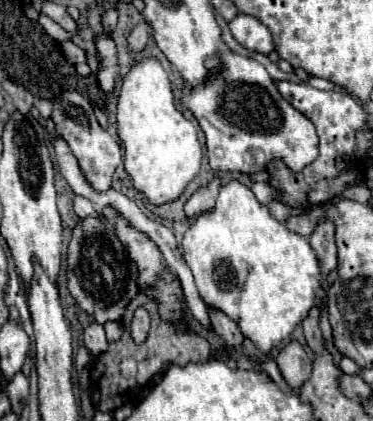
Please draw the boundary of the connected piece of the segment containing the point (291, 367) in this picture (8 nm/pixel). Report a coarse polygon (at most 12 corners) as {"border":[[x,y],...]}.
{"border":[[299,341],[287,343],[277,365],[289,387],[311,375],[311,359]]}

